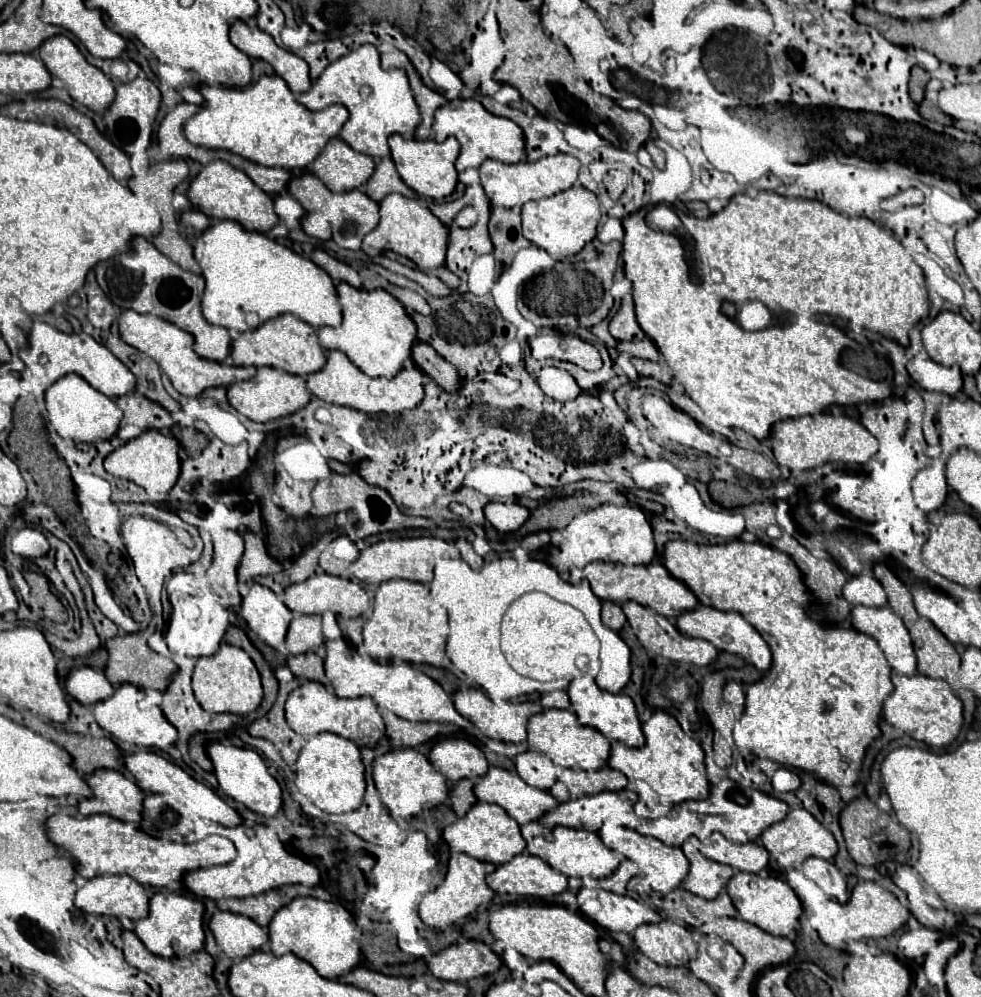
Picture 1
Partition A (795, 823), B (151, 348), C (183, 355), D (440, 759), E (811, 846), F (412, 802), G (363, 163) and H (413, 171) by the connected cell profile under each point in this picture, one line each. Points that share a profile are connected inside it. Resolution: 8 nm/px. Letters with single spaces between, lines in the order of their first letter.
A E
B C
D
F
G
H

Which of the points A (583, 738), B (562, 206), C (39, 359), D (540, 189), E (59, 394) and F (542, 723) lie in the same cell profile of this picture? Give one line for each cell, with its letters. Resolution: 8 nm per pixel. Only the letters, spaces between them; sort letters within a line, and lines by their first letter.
A F
B
C
D
E

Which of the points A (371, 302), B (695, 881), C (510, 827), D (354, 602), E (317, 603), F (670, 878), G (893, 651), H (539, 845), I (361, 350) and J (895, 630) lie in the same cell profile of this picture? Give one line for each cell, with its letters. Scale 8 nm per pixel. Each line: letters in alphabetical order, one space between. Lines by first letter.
A I
B
C
D E
F
G J
H

